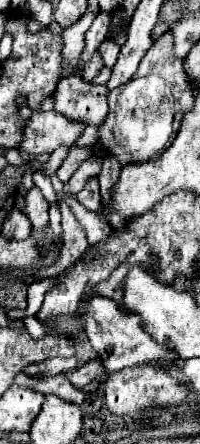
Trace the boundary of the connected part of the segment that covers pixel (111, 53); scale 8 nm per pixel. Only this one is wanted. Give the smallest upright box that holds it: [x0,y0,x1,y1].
[98,40,120,68]

